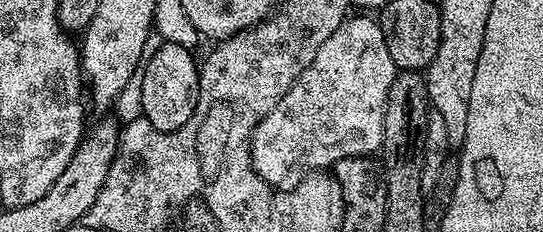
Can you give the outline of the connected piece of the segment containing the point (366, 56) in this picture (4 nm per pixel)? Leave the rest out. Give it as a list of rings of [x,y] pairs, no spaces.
[[[352,16],[342,23],[338,32],[334,32],[334,36],[330,36],[330,40],[318,48],[314,64],[310,64],[290,92],[278,100],[274,112],[267,114],[256,125],[252,134],[252,163],[258,176],[262,176],[273,191],[293,190],[303,178],[313,172],[335,167],[338,160],[366,158],[383,147],[388,89],[390,84],[394,84],[398,71],[394,60],[390,60],[379,21],[372,16],[360,17],[364,18]]]

